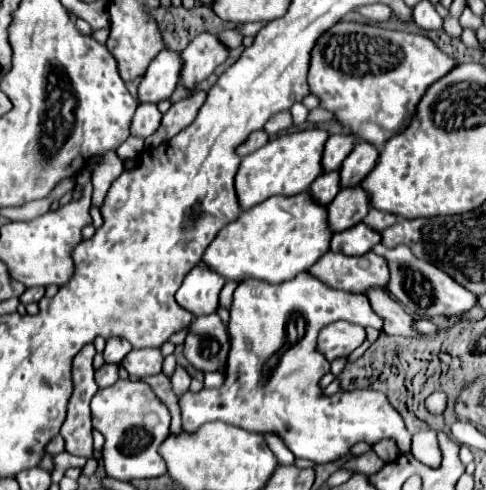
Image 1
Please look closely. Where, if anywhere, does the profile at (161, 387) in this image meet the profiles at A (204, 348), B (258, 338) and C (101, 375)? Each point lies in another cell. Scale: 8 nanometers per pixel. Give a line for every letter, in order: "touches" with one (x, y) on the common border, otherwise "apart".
A: apart
B: touches (181, 414)
C: apart

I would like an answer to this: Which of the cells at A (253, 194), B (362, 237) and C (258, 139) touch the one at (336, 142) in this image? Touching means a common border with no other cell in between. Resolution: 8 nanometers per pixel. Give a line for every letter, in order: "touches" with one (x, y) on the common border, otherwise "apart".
A: touches (322, 154)
B: apart
C: apart

